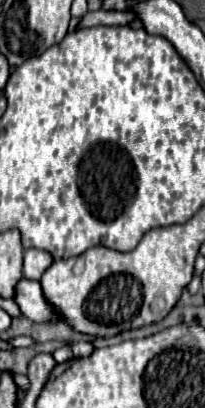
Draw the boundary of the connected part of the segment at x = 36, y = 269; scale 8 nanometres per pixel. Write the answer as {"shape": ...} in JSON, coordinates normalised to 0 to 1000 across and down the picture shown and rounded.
{"shape":[[[132,613],[122,618],[122,657],[112,676],[151,686],[190,686],[210,667],[259,647],[259,627],[220,613]]]}

